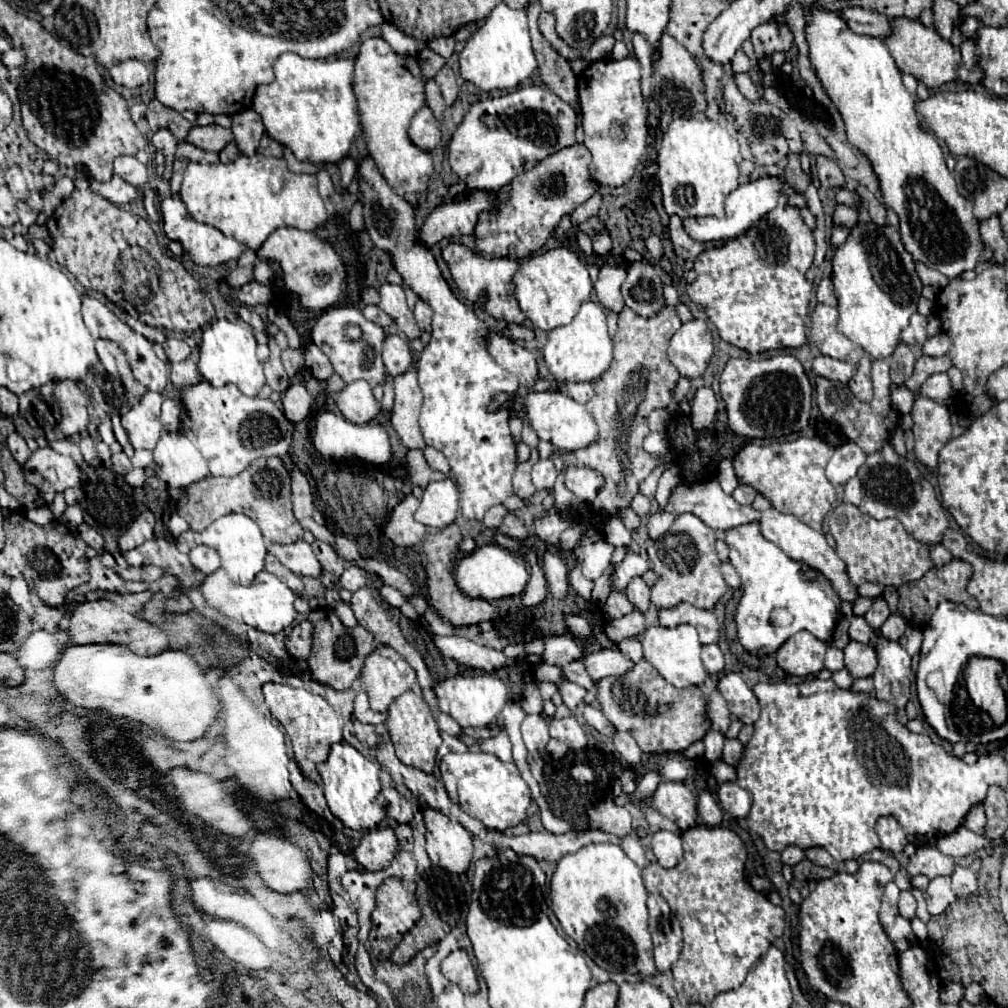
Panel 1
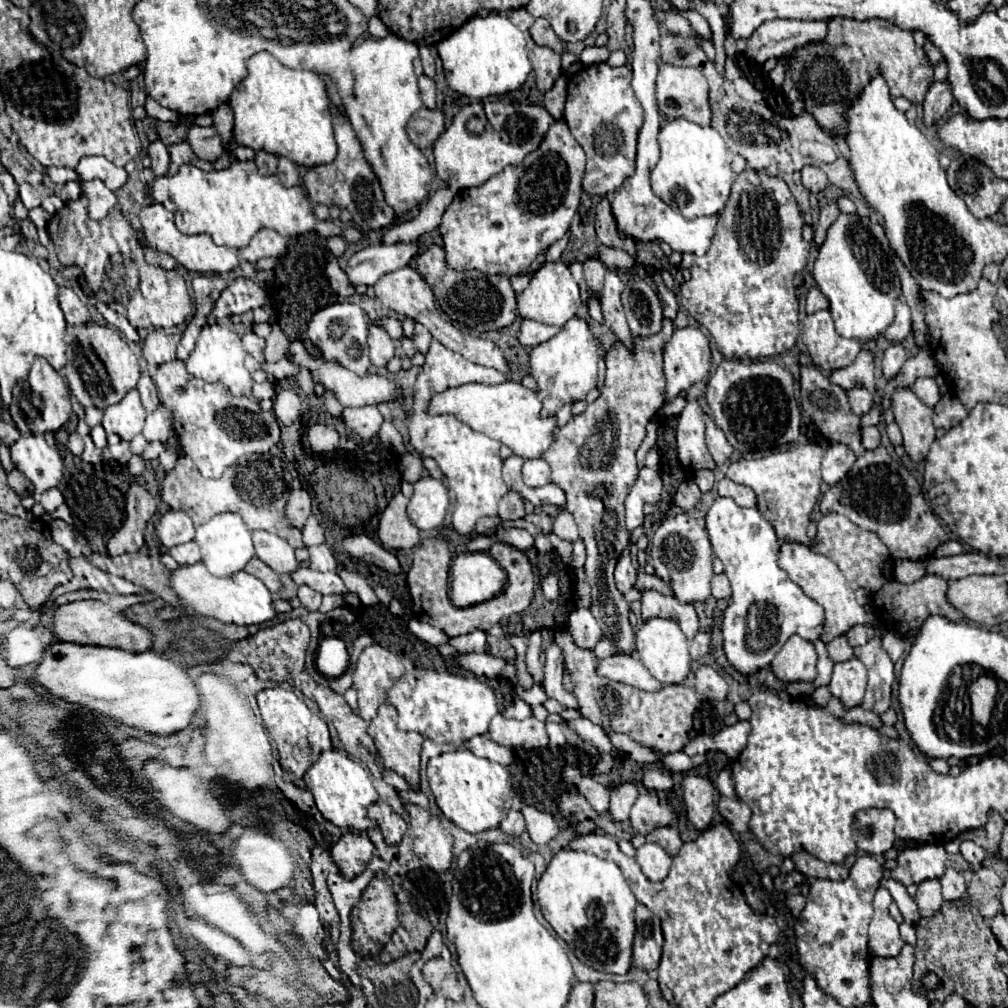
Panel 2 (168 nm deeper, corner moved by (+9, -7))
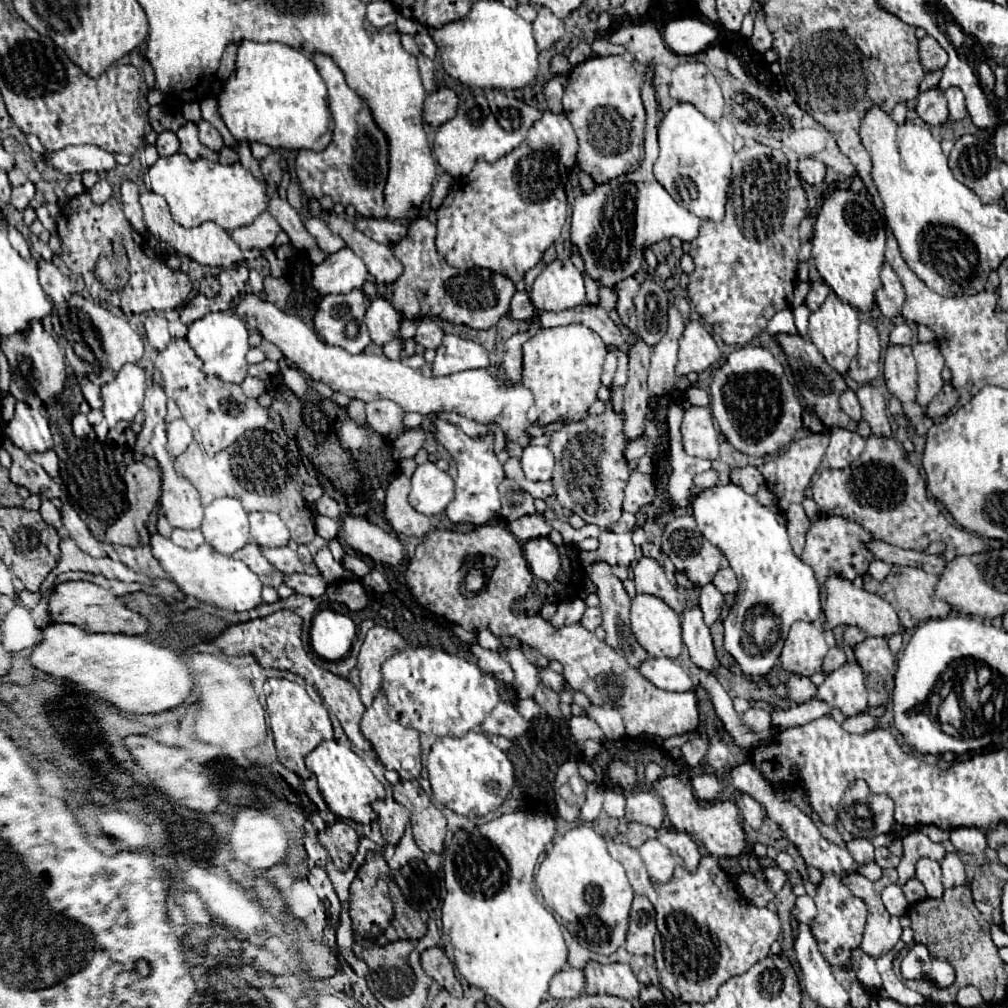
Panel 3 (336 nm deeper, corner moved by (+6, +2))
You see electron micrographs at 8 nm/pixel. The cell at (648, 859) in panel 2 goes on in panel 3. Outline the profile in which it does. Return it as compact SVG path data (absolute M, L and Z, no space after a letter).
M649 839L639 847L639 853L643 857L647 871L649 871L651 881L665 883L671 879L673 869L675 869L675 859L663 843L659 843L657 839Z

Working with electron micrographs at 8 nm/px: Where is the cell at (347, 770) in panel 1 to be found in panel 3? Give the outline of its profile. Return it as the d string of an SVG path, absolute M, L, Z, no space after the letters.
M323 741L319 743L305 759L307 769L315 773L319 781L319 791L327 803L327 807L343 819L353 819L355 823L371 823L377 819L375 811L371 809L371 803L375 799L385 797L383 785L375 779L375 775L369 771L365 761L353 753L347 745L339 745L337 741Z

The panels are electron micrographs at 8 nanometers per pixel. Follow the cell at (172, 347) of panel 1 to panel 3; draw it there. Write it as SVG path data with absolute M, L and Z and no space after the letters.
M149 315L145 319L145 335L147 335L147 343L157 351L163 351L167 343L171 343L167 319L163 315Z

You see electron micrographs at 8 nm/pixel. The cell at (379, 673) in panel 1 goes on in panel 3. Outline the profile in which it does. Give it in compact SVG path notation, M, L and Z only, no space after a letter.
M375 625L373 629L369 629L361 653L359 653L359 661L357 661L357 669L359 669L359 677L361 677L361 701L365 707L369 707L373 703L373 699L379 695L381 691L381 667L383 663L395 655L395 651L403 651L405 641L399 633Z

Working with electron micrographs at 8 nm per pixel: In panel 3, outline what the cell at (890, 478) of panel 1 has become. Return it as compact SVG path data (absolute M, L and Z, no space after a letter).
M869 435L865 451L849 467L839 471L827 469L819 475L813 483L813 499L823 513L849 517L861 523L863 529L875 535L875 539L895 547L925 551L931 541L943 541L947 545L943 553L947 561L957 555L975 555L985 551L983 541L975 533L951 525L939 511L937 503L929 499L925 481L909 463L895 437Z

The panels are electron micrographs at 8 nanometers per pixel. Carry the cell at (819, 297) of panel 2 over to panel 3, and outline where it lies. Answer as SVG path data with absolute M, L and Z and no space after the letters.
M811 283L811 289L809 289L807 297L805 297L805 305L809 307L809 311L817 311L823 305L823 301L827 299L829 291L831 289L825 283Z

